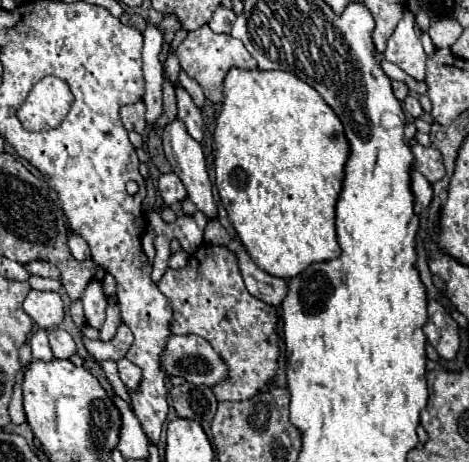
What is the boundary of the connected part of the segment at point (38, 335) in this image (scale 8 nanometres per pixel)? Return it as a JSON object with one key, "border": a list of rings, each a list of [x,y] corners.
{"border":[[[37,329],[31,335],[29,343],[31,343],[31,349],[33,349],[33,359],[41,359],[41,361],[51,361],[53,359],[53,353],[51,353],[45,329]]]}

